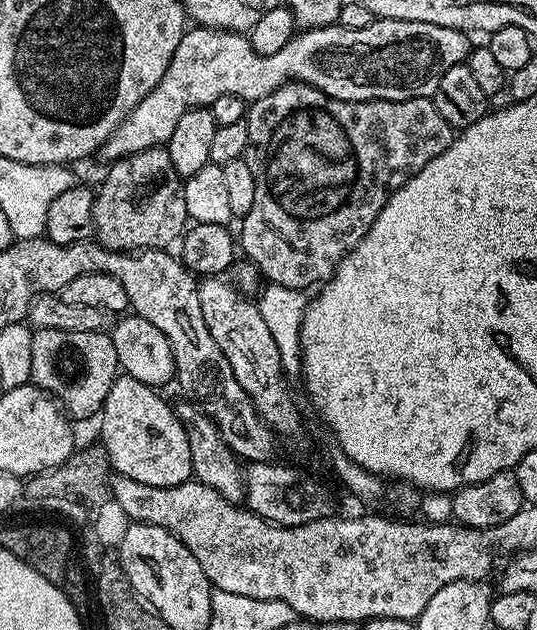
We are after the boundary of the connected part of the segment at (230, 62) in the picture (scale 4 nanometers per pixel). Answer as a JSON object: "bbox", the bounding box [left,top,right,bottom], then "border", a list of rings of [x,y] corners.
{"bbox":[98,18,469,164],"border":[[[381,18],[373,20],[366,28],[351,30],[337,24],[323,26],[317,30],[305,30],[291,38],[286,48],[274,52],[274,56],[262,56],[254,52],[250,40],[243,33],[235,30],[213,30],[197,25],[195,28],[185,29],[178,48],[174,48],[174,56],[162,80],[158,80],[152,91],[122,119],[118,128],[114,128],[114,132],[104,141],[98,154],[99,157],[105,158],[105,163],[111,164],[119,158],[125,158],[150,146],[164,146],[170,140],[170,136],[174,136],[174,128],[187,110],[211,107],[212,102],[218,100],[218,96],[238,96],[246,104],[251,104],[262,96],[270,96],[270,92],[293,80],[318,88],[326,92],[326,96],[347,102],[397,102],[411,98],[432,98],[440,83],[440,77],[451,66],[461,65],[468,58],[468,38],[469,35],[463,30],[438,24]]]}

